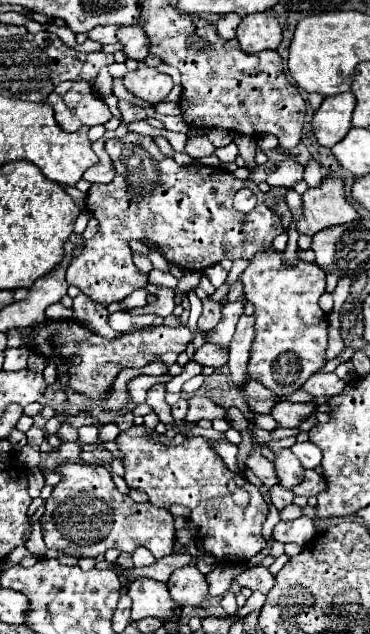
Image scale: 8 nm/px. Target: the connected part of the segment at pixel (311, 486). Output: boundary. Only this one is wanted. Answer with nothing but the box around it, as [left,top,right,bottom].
[293,469,323,497]

